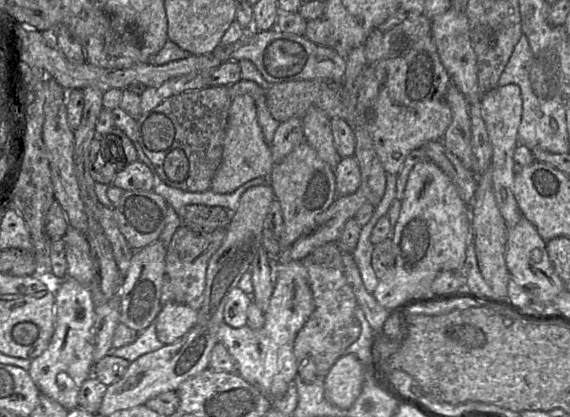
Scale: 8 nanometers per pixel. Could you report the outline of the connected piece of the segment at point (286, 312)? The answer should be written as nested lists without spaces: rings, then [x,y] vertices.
[[[302,261],[278,265],[278,275],[269,308],[264,313],[263,327],[258,330],[253,330],[247,325],[232,328],[223,322],[217,334],[218,343],[222,343],[234,359],[237,373],[273,401],[286,393],[298,374],[294,341],[313,310],[314,301],[308,271]]]

